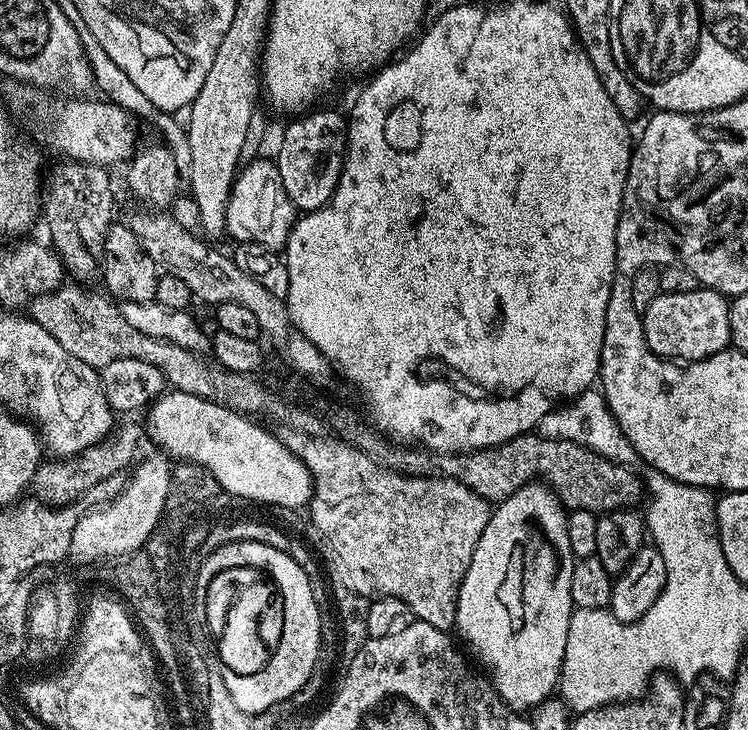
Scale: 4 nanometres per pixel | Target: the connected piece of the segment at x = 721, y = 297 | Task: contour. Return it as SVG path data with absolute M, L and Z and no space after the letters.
M703 286L680 294L661 292L660 296L654 298L654 302L650 302L648 309L642 313L644 341L647 342L648 348L654 355L665 358L675 358L680 362L701 360L707 356L713 356L714 354L723 352L732 343L732 339L730 338L729 303L730 300L727 295Z

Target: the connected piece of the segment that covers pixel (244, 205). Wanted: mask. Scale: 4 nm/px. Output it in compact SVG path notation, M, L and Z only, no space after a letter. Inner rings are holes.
M271 159L252 160L247 164L248 161L237 171L228 195L224 223L227 235L241 244L283 249L298 219L298 209L290 202L286 186L282 186L282 174L278 174L278 166Z

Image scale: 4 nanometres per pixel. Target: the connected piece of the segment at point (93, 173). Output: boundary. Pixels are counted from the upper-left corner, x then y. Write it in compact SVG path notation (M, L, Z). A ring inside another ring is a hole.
M68 160L67 162L60 162L60 165L58 165L57 168L49 174L49 176L48 173L46 176L46 191L42 196L42 220L45 220L45 222L48 223L48 232L52 235L52 240L50 239L51 247L55 248L56 252L59 254L60 260L65 266L67 275L76 282L88 282L84 280L92 280L95 276L97 279L102 272L102 261L104 258L104 236L108 232L108 227L113 224L115 216L112 215L116 212L116 204L112 201L112 180L108 177L108 172L109 169L107 167L99 164L81 164L78 160Z

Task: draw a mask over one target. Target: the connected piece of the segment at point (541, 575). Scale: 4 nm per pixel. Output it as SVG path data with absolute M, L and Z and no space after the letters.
M543 482L523 484L517 492L510 494L505 500L499 501L492 508L492 517L488 519L486 530L482 530L482 538L478 538L478 546L474 546L474 554L470 558L470 566L460 583L460 589L456 595L456 622L455 631L460 631L459 639L472 647L474 655L480 659L479 667L486 673L487 679L491 680L493 688L511 708L524 714L549 699L557 691L560 678L560 667L566 654L566 638L570 630L570 618L574 611L572 595L570 594L570 578L574 557L570 550L570 538L566 531L568 512L560 499L553 494L552 489Z

